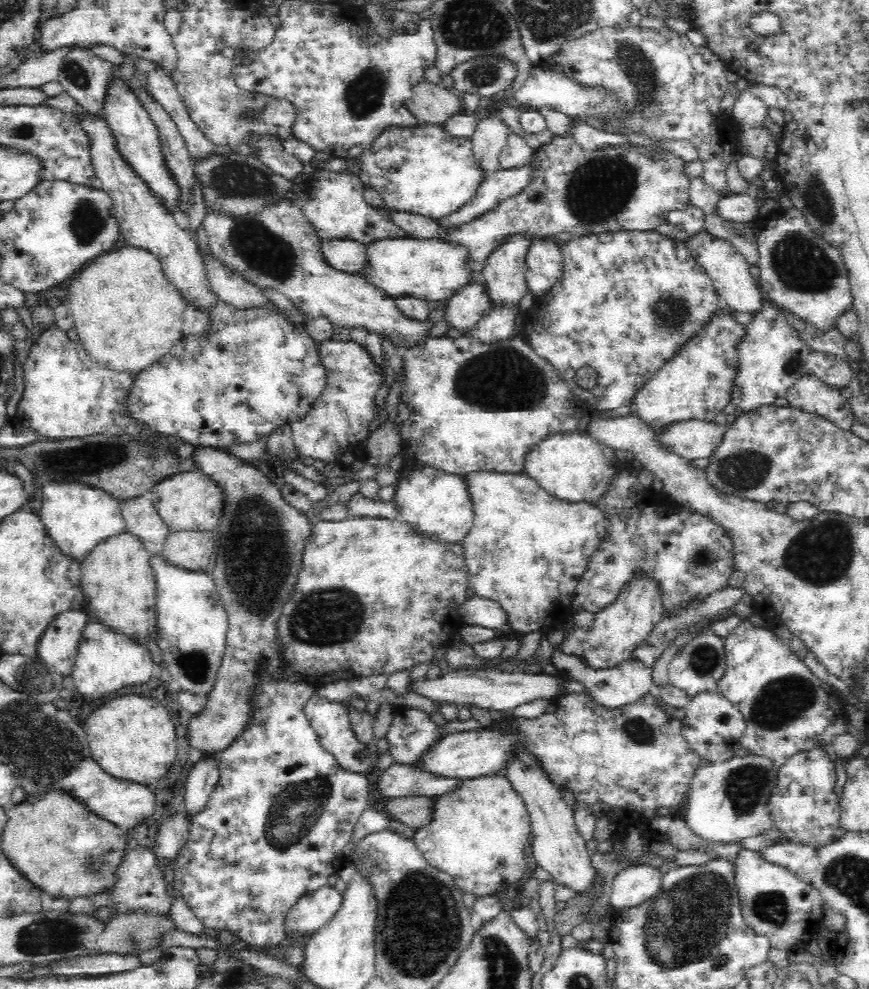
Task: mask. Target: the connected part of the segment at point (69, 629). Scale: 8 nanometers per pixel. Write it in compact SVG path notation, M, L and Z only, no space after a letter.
M67 610L48 623L36 645L36 655L46 667L64 677L71 674L88 618L86 610Z

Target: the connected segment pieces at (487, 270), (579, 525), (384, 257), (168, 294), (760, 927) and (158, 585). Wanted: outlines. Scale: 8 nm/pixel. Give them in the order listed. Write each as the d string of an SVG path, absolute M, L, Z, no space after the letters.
M510 234L488 256L480 279L486 286L486 289L488 289L488 294L494 305L506 306L506 304L515 304L515 306L519 306L520 300L528 293L528 285L526 285L525 278L527 271L525 259L534 239L528 234Z
M468 471L464 474L474 513L473 526L461 542L469 587L475 596L486 597L502 605L513 631L543 631L562 627L574 614L569 605L577 582L584 574L589 556L607 533L608 521L588 502L558 500L523 472Z
M412 238L380 239L366 245L366 266L359 275L373 288L396 300L414 297L424 301L450 299L460 288L474 282L474 276L466 263L466 251L462 247L446 245L437 239L416 240Z
M121 244L109 253L94 258L77 273L68 288L70 315L86 353L97 363L120 372L133 372L137 375L153 362L159 361L173 346L183 338L183 315L187 304L176 287L164 275L159 258L154 254Z
M742 849L737 859L736 876L734 878L736 879L738 898L746 925L756 934L768 937L772 947L794 946L800 940L800 936L806 932L806 928L811 926L810 914L812 914L813 902L822 904L820 890L802 881L787 868L768 862L761 852Z
M150 554L149 568L152 569L156 591L156 616L158 636L156 642L163 656L163 662L178 688L192 693L209 693L214 686L218 669L227 645L228 617L215 582L210 572L189 571L169 563L160 554Z

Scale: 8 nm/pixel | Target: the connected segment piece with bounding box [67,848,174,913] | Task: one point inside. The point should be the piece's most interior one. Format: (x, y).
(140, 884)

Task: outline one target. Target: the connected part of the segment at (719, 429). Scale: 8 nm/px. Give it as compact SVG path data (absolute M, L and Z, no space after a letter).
M700 420L674 422L666 430L656 431L662 445L688 460L710 458L724 438L727 424Z

